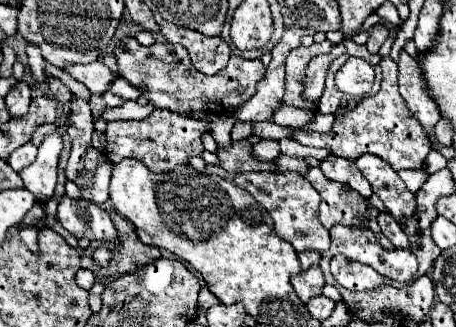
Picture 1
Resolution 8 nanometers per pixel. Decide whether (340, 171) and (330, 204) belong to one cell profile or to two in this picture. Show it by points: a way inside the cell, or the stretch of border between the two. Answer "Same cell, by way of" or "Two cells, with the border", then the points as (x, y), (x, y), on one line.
Two cells, with the border (320, 166), (320, 169), (328, 179), (348, 184), (352, 189), (355, 189), (360, 195), (368, 199)

